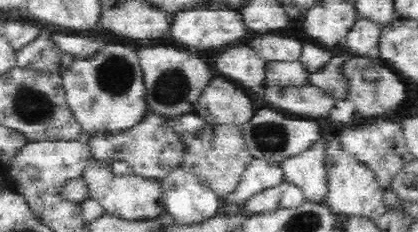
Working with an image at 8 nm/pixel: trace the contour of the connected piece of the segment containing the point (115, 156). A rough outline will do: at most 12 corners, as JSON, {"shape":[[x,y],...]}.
{"shape":[[148,110],[131,127],[82,133],[91,157],[126,161],[160,180],[183,150],[167,117]]}

